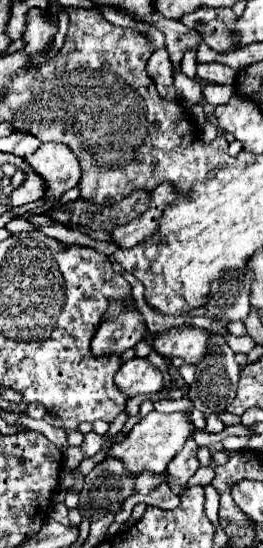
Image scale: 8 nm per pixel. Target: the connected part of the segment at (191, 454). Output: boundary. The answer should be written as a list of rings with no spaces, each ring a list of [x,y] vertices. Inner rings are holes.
[[[192,434],[188,436],[182,452],[176,454],[176,460],[172,460],[172,464],[168,464],[168,474],[172,476],[172,484],[170,484],[170,490],[176,494],[176,496],[182,496],[186,486],[188,486],[188,480],[194,476],[194,472],[198,470],[200,462],[196,458],[196,452],[198,452],[198,444],[194,442]],[[180,478],[182,478],[182,488],[180,488]]]

